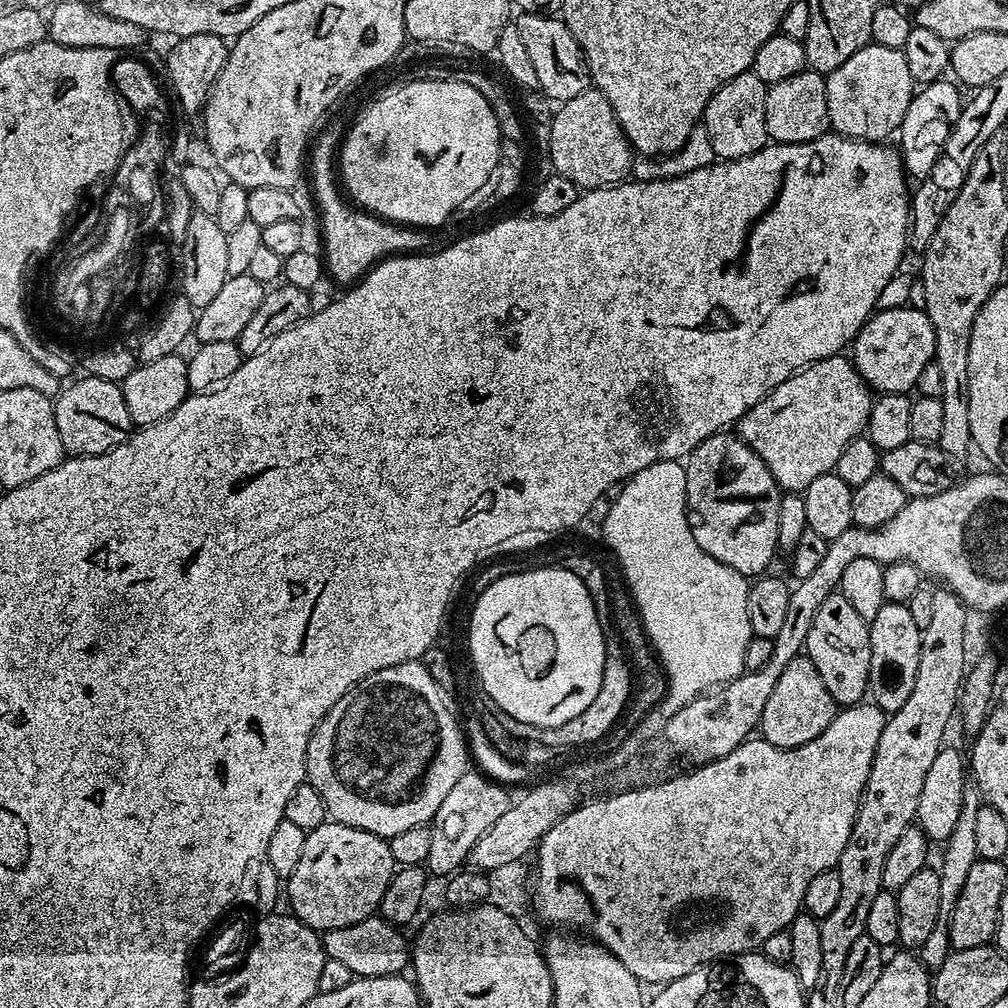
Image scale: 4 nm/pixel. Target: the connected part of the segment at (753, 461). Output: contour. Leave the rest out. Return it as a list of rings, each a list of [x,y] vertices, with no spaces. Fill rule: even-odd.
[[[731,431],[707,436],[686,460],[688,474],[688,525],[702,550],[716,561],[723,562],[746,578],[763,575],[778,552],[778,510],[782,489],[770,474],[766,462]]]

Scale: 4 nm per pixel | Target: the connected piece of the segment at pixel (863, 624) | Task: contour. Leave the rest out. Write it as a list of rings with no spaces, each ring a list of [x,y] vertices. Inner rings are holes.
[[[833,594],[826,598],[826,602],[822,602],[818,606],[818,610],[814,614],[814,623],[810,625],[810,634],[806,634],[806,642],[804,643],[804,652],[808,660],[814,662],[814,670],[818,670],[818,678],[822,678],[822,682],[826,685],[826,690],[830,690],[830,694],[835,698],[837,705],[851,706],[861,703],[865,699],[868,692],[868,679],[870,678],[870,634],[868,633],[869,621],[862,618],[862,614],[858,614],[858,610],[854,610],[854,606],[850,606],[850,602],[845,596]]]

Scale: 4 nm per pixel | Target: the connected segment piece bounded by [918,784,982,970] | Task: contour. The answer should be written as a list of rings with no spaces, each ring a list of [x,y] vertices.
[[[965,785],[962,796],[962,813],[958,814],[957,825],[954,828],[950,838],[945,841],[944,856],[942,864],[938,866],[940,873],[939,882],[941,883],[941,905],[938,910],[938,924],[934,926],[933,933],[921,944],[918,955],[926,968],[935,970],[940,968],[942,962],[948,957],[952,950],[949,940],[949,927],[952,924],[954,906],[961,896],[962,887],[966,884],[966,877],[970,874],[970,869],[974,862],[979,859],[977,854],[977,843],[975,841],[975,819],[978,816],[978,810],[982,806],[982,793],[977,785]]]

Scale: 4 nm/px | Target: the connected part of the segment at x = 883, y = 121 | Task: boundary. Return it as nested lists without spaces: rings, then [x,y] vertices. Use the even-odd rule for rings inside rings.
[[[868,43],[862,46],[838,70],[827,73],[826,76],[826,106],[828,107],[828,122],[833,133],[851,136],[853,140],[870,140],[884,142],[888,135],[895,133],[900,123],[906,118],[906,110],[914,95],[914,85],[910,78],[910,70],[906,67],[903,51],[890,46]]]

